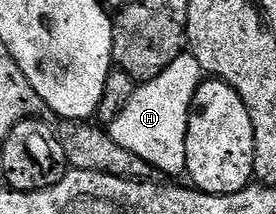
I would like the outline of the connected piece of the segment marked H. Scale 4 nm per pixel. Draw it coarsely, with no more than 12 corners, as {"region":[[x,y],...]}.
{"region":[[189,54],[139,83],[108,131],[159,173],[186,171]]}

